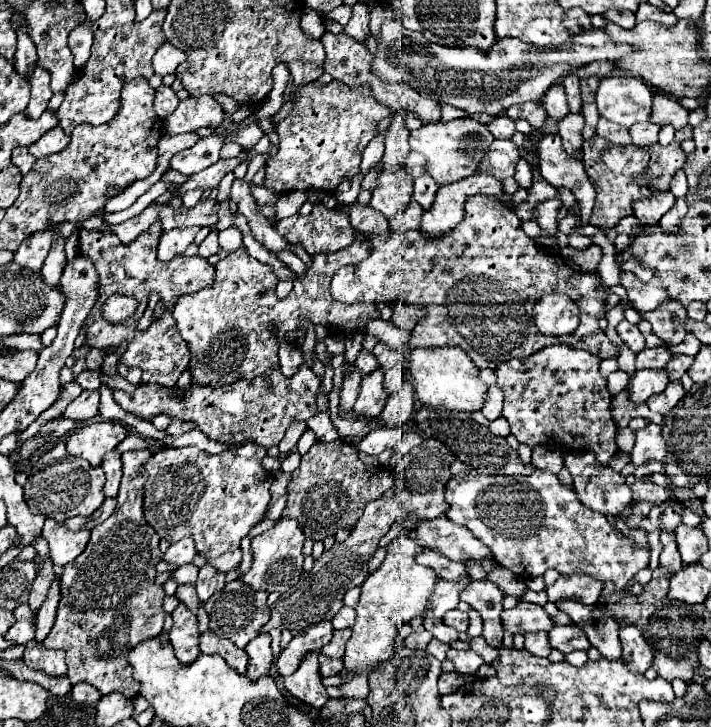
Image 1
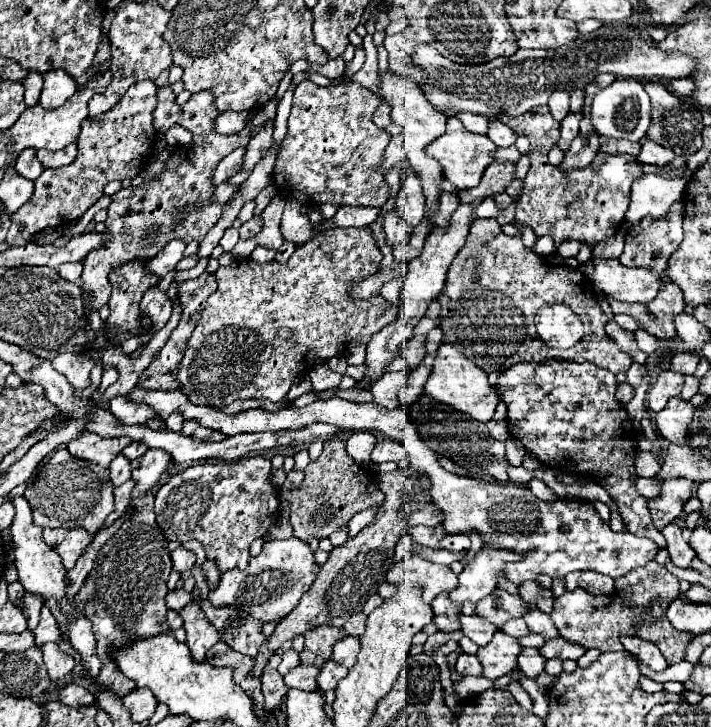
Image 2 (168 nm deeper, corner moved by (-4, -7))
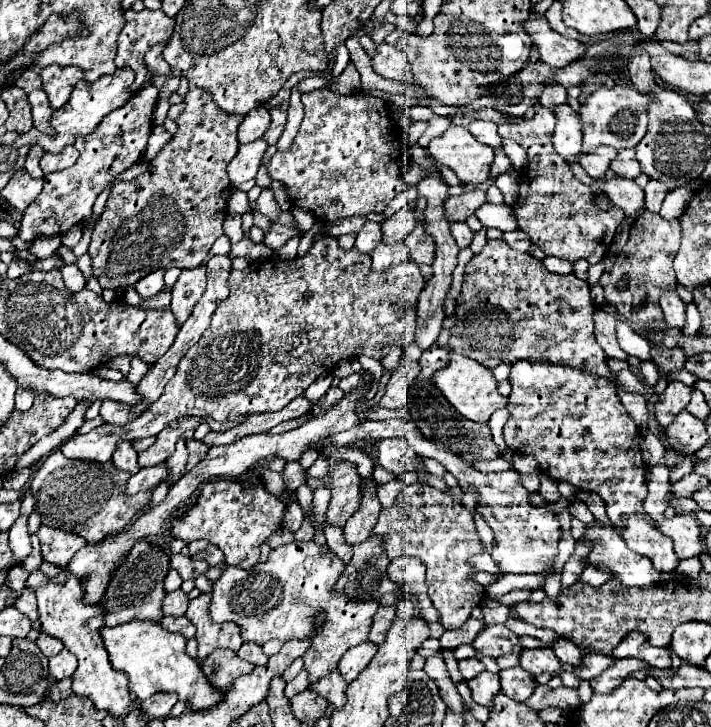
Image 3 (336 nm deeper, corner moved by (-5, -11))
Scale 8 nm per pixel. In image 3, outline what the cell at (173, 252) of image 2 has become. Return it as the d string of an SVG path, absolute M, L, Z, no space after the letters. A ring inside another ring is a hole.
M153 271L151 275L143 277L141 281L135 283L135 289L137 293L143 297L143 299L149 299L153 295L157 295L161 289L163 289L163 275L165 271Z

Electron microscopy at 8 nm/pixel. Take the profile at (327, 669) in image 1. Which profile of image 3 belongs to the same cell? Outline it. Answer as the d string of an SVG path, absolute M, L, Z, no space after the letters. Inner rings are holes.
M333 669L325 677L321 677L319 681L311 683L309 689L315 691L317 695L325 697L335 709L341 709L345 705L345 689L347 689L347 683L339 675L339 669Z

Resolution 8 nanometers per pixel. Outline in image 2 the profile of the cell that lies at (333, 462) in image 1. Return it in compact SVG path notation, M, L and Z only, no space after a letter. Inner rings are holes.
M328 437L324 441L322 455L304 469L304 483L298 491L282 495L290 503L290 523L294 527L294 537L306 541L310 537L324 539L334 531L342 529L354 513L368 507L380 507L384 503L384 493L378 487L374 475L368 469L360 467L344 449L344 441Z

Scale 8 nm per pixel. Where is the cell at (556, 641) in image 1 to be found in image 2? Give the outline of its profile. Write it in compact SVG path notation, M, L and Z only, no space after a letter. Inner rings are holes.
M556 637L556 639L550 639L544 643L544 647L540 647L542 655L546 659L552 659L552 657L558 657L558 659L578 659L584 655L584 647L578 645L578 643L572 643L572 641L566 641L564 637Z

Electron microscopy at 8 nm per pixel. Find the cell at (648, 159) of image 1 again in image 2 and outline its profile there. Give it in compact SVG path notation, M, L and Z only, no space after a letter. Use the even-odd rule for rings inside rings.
M540 105L520 117L498 117L516 135L526 135L530 139L530 171L524 177L524 193L518 199L516 221L530 225L536 235L550 235L554 245L566 239L586 241L594 245L616 235L630 203L630 185L634 179L642 177L644 163L630 159L622 153L610 155L610 163L590 163L584 169L570 171L570 175L560 175L554 165L548 163L548 153L557 144L560 136L560 123L548 111L548 105Z

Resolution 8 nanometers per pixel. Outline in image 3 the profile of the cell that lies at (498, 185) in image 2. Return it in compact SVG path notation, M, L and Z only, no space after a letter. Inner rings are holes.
M483 191L461 193L459 197L451 197L451 199L445 201L445 215L447 215L449 223L453 223L453 221L465 221L483 203L485 203L485 193Z

